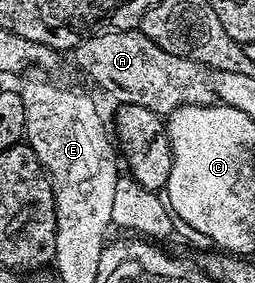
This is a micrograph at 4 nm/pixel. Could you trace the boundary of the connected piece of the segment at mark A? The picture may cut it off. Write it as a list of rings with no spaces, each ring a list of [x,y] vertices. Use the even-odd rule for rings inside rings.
[[[113,29],[91,35],[74,48],[75,55],[77,65],[116,101],[142,105],[161,117],[171,115],[179,107],[212,103],[214,99],[210,75],[205,68],[189,59],[174,57],[174,53],[166,53],[166,49],[158,49],[139,29]]]

